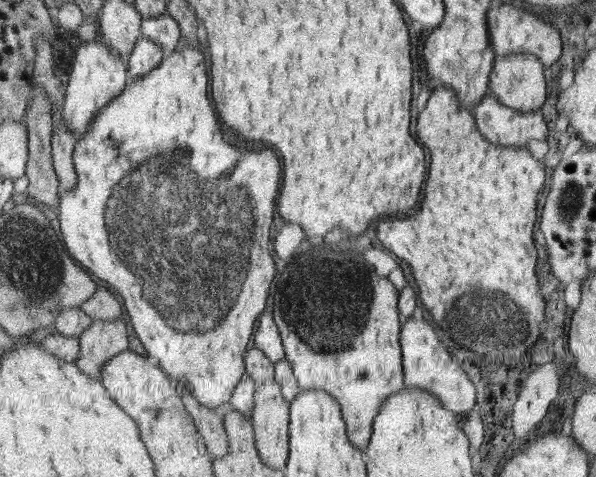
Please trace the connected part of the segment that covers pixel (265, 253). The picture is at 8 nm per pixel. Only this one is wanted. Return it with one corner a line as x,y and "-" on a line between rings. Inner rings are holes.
183,44
171,56
165,57
160,67
143,75
137,81
129,81
123,93
117,95
105,109
99,111
89,131
76,143
73,161
77,176
79,176
79,183
71,191
62,187
58,217
67,251
81,267
85,267
100,280
109,283
121,295
132,327
149,353
149,357
167,373
169,379
172,379
180,390
182,389
180,384
186,382
187,387
193,391
193,398
198,400
199,404
206,405
211,410
221,411
225,405
229,404
238,383
246,374
246,353
251,337
255,333
253,327
259,315
267,309
269,291
277,277
277,265
275,265
277,259
273,259
273,253
271,253
273,250
271,249
271,244
273,244
271,225
275,219
275,199
277,199
277,193
281,191
279,187
281,163
279,163
279,157
271,149
253,149
253,151
241,149
239,151
239,147
231,147
227,135
223,135
223,123
219,123
219,113
215,99
211,95
211,80
211,63
207,63
207,55
201,53
198,45
189,47

